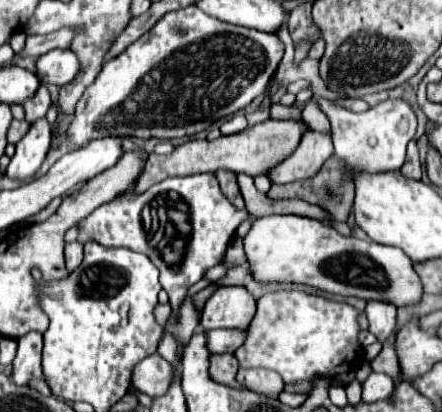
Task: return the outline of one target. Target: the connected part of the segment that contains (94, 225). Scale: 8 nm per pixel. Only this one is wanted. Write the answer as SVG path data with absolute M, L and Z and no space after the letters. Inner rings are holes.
M194 174L194 176L184 176L184 178L166 178L166 180L158 182L158 184L154 184L152 188L148 188L142 194L124 192L116 200L96 208L88 218L78 222L78 242L80 244L98 242L102 246L124 246L124 248L130 248L130 250L146 254L156 264L156 268L160 270L160 284L168 292L172 308L178 310L180 302L186 296L186 290L192 284L196 284L204 276L204 272L208 268L212 268L212 266L222 262L228 242L232 240L232 236L236 234L236 228L246 218L248 218L246 210L236 210L230 204L230 200L224 198L214 174ZM144 206L152 206L156 210L152 220L148 222L148 226L142 220Z

